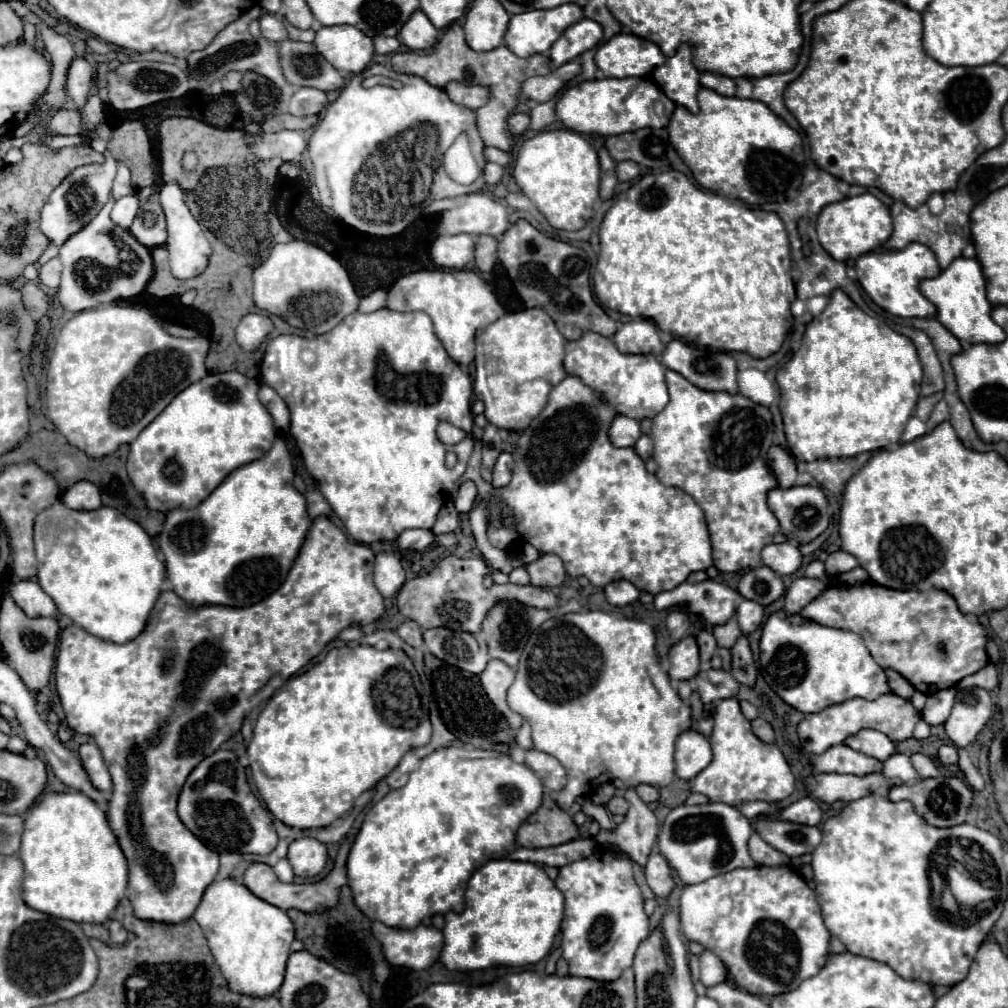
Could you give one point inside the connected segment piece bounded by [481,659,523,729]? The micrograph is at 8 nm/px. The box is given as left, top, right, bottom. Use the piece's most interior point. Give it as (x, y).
(497, 678)

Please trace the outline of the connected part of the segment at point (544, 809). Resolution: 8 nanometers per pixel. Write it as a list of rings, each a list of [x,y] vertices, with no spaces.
[[[549,797],[543,799],[543,805],[519,827],[515,841],[527,849],[543,849],[563,845],[577,839],[577,827],[571,815],[559,809]]]

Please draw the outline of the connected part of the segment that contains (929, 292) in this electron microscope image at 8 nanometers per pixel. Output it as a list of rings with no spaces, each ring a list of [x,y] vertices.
[[[957,257],[933,279],[923,279],[919,291],[937,307],[937,321],[963,343],[1001,343],[1005,331],[991,319],[991,303],[985,297],[985,279],[977,259]]]

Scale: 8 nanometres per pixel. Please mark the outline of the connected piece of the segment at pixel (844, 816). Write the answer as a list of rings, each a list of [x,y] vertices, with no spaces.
[[[871,793],[867,797],[861,797],[857,801],[851,801],[845,805],[845,809],[827,819],[825,825],[823,825],[823,839],[821,843],[817,845],[815,853],[813,853],[813,861],[811,861],[811,867],[813,867],[813,881],[815,881],[815,893],[817,893],[817,901],[821,905],[821,909],[825,907],[825,925],[827,929],[831,931],[831,935],[835,933],[835,937],[847,947],[847,951],[859,955],[859,957],[867,957],[867,959],[875,959],[875,961],[881,961],[881,963],[887,963],[891,965],[891,969],[895,969],[895,973],[899,973],[901,977],[907,977],[909,981],[923,981],[927,985],[955,985],[959,981],[963,981],[963,977],[967,977],[969,973],[969,967],[975,959],[975,953],[979,949],[979,945],[987,939],[997,915],[983,915],[979,917],[977,923],[973,925],[951,925],[943,919],[939,919],[935,913],[933,913],[933,907],[931,907],[931,881],[929,881],[929,859],[931,859],[931,853],[935,851],[935,847],[939,845],[939,841],[947,839],[947,837],[953,837],[953,829],[937,829],[937,827],[931,827],[923,821],[923,817],[919,817],[911,803],[909,801],[899,801],[899,803],[893,803],[885,797],[885,793]]]

